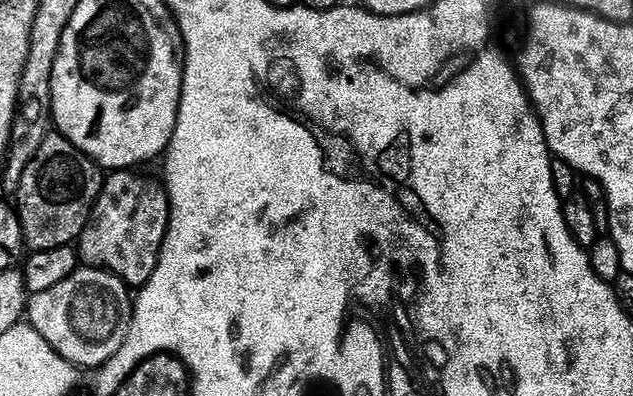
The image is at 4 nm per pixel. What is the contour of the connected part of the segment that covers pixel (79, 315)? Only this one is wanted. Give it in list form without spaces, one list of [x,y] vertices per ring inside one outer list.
[[[77,267],[69,277],[62,279],[62,283],[58,283],[58,287],[50,287],[50,291],[31,294],[26,306],[26,321],[36,328],[38,335],[42,335],[46,343],[50,343],[50,347],[54,347],[58,355],[62,355],[62,359],[66,359],[81,370],[96,371],[111,357],[118,355],[118,347],[126,343],[126,335],[130,335],[133,308],[133,294],[121,277],[115,277],[106,269]]]

